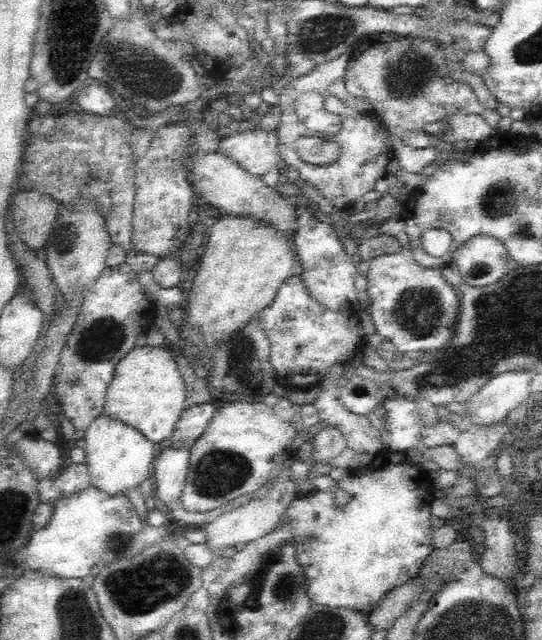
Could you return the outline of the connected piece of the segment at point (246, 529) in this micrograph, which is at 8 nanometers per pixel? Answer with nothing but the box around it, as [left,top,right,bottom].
[203,467,297,555]

